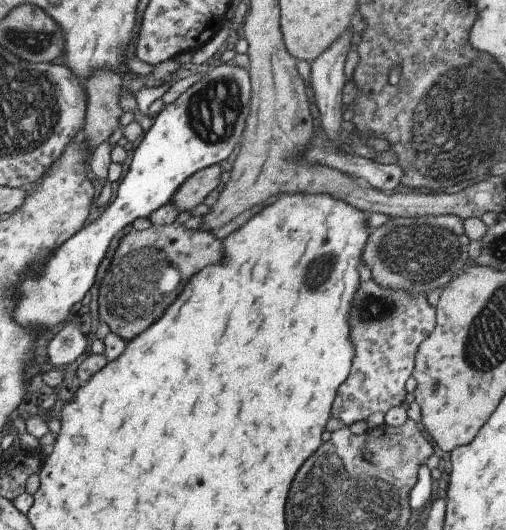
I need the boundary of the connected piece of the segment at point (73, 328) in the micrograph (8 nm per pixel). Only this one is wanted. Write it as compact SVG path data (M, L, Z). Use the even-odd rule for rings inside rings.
M69 322L50 339L50 361L58 366L71 365L84 354L88 340L78 323Z

